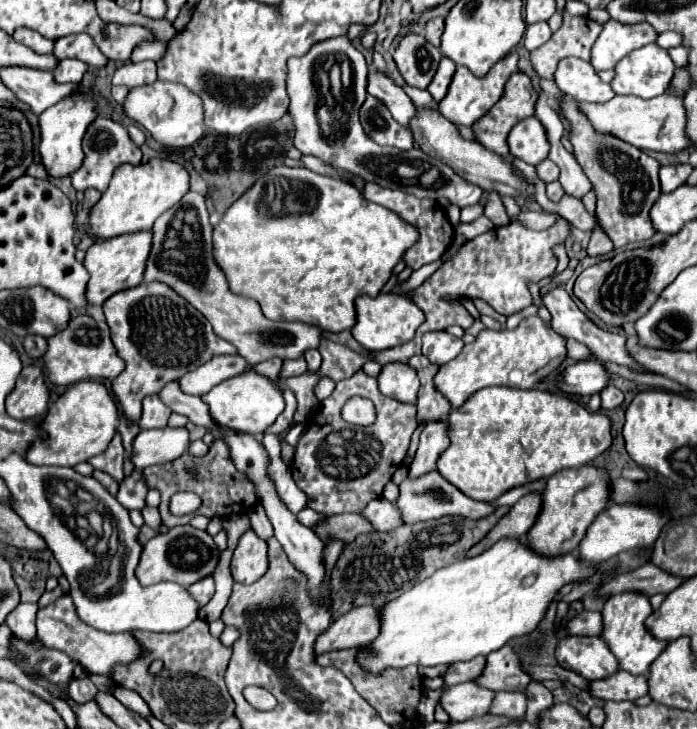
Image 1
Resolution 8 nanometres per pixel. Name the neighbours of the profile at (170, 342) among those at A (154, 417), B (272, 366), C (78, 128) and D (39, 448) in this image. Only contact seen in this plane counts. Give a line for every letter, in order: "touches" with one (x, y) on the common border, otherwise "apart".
A: touches (142, 405)
B: apart
C: apart
D: touches (116, 401)

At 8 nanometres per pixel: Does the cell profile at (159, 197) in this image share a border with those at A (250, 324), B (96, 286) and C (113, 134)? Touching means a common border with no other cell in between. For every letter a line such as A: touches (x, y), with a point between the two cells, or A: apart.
A: touches (167, 210)
B: touches (124, 233)
C: touches (115, 170)

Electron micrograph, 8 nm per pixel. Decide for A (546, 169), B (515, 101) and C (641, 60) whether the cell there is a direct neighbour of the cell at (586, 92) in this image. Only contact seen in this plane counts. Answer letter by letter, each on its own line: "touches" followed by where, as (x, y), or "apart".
A: apart
B: apart
C: touches (612, 88)

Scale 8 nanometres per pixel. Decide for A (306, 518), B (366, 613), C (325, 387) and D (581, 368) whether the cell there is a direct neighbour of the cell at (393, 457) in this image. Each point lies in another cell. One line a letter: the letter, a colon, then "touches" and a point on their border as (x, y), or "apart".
A: touches (318, 511)
B: apart
C: touches (329, 395)
D: apart

